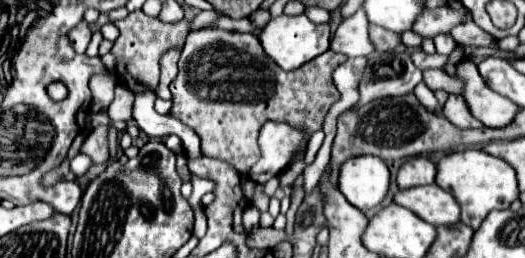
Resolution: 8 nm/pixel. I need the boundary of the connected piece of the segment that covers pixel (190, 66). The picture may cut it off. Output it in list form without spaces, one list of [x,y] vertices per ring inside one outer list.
[[[222,28],[192,30],[186,38],[182,56],[178,60],[180,72],[170,84],[170,92],[172,92],[170,114],[178,116],[200,136],[204,156],[224,160],[230,166],[234,166],[238,172],[246,174],[252,168],[252,164],[260,158],[258,136],[264,122],[268,120],[284,122],[300,130],[306,136],[306,142],[316,130],[322,128],[326,108],[330,108],[330,104],[338,100],[338,90],[332,82],[332,70],[342,62],[346,62],[344,54],[328,50],[322,56],[310,60],[310,64],[302,64],[302,68],[286,72],[274,60],[270,60],[270,56],[266,56],[262,44],[254,34],[240,34]]]

